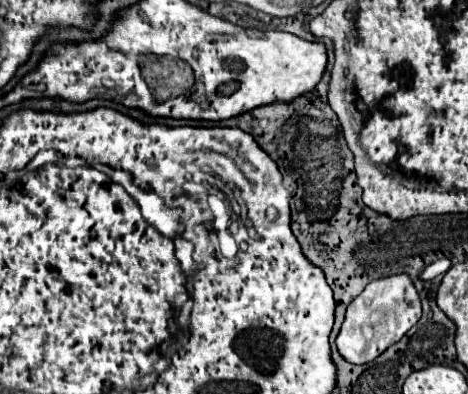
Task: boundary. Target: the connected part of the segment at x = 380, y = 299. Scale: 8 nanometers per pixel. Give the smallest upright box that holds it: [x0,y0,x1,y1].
[336,273,422,365]

